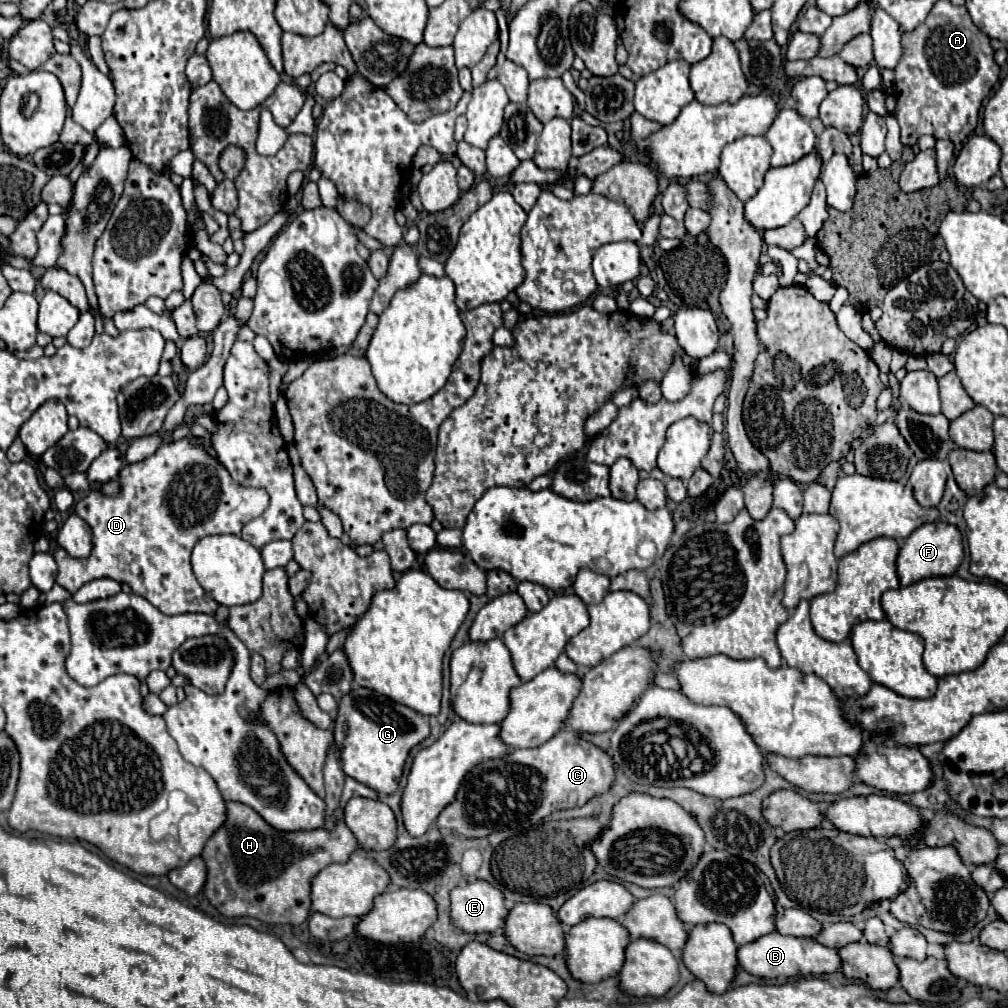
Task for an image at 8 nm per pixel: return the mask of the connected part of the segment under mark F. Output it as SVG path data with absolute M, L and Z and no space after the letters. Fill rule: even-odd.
M934 521L934 523L924 523L918 527L910 537L904 539L900 553L898 553L898 577L900 585L908 587L920 579L928 577L946 577L954 575L958 565L964 559L964 549L962 549L962 535L954 525L948 525L944 521Z

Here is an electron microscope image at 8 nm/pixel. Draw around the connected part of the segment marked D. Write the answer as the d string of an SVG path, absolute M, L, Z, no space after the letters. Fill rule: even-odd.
M192 435L182 437L182 439L178 439L178 441L166 441L166 443L162 443L162 447L156 451L156 455L148 457L146 461L140 461L140 463L122 467L122 469L120 469L120 475L118 475L118 483L120 483L120 491L118 491L116 495L104 495L104 493L100 493L98 489L92 489L84 499L80 499L80 501L76 503L76 515L80 515L80 517L90 525L90 529L92 529L92 551L90 551L90 555L84 557L84 559L72 559L62 547L56 547L56 551L54 551L54 559L56 559L56 563L58 563L56 583L62 585L64 589L68 589L68 591L74 595L84 583L88 583L88 581L92 581L92 579L110 577L110 579L114 579L114 581L118 581L118 583L128 583L134 593L146 597L154 607L158 607L158 609L160 609L162 613L166 613L166 615L176 615L176 613L214 613L216 607L218 607L218 603L216 603L212 597L208 597L208 593L200 587L198 579L194 577L194 571L192 571L192 565L190 565L192 549L194 549L194 545L196 545L202 537L208 537L208 535L222 535L222 533L236 533L236 535L240 535L240 529L242 529L248 521L252 521L254 517L258 517L258 515L262 515L262 513L266 511L266 507L268 507L268 493L266 493L264 489L258 489L258 487L244 487L244 485L236 483L236 481L230 477L230 473L226 471L226 467L224 467L216 457L212 457L204 445L198 445Z

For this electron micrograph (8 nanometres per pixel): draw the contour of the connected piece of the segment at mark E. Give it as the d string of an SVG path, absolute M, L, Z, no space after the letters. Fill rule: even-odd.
M474 881L452 889L452 923L466 933L496 931L504 927L508 909L500 889L488 881Z

